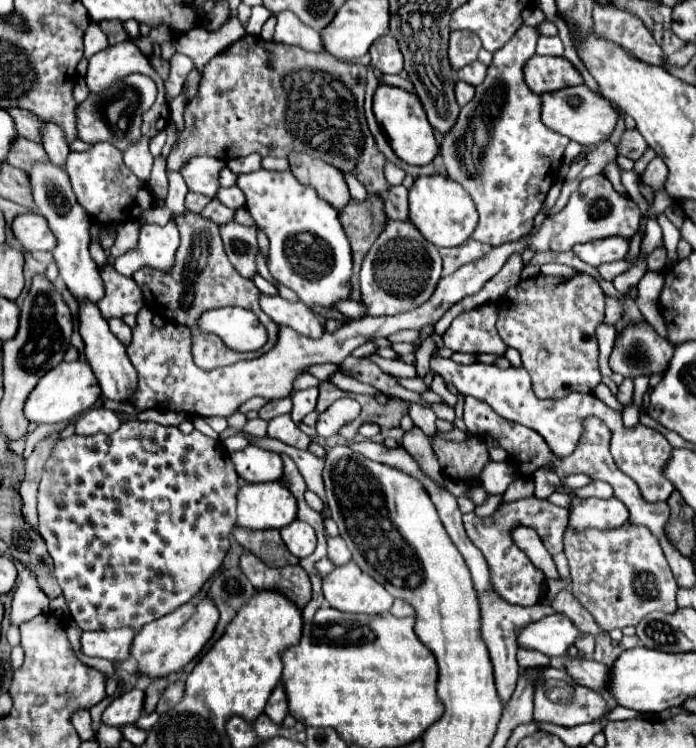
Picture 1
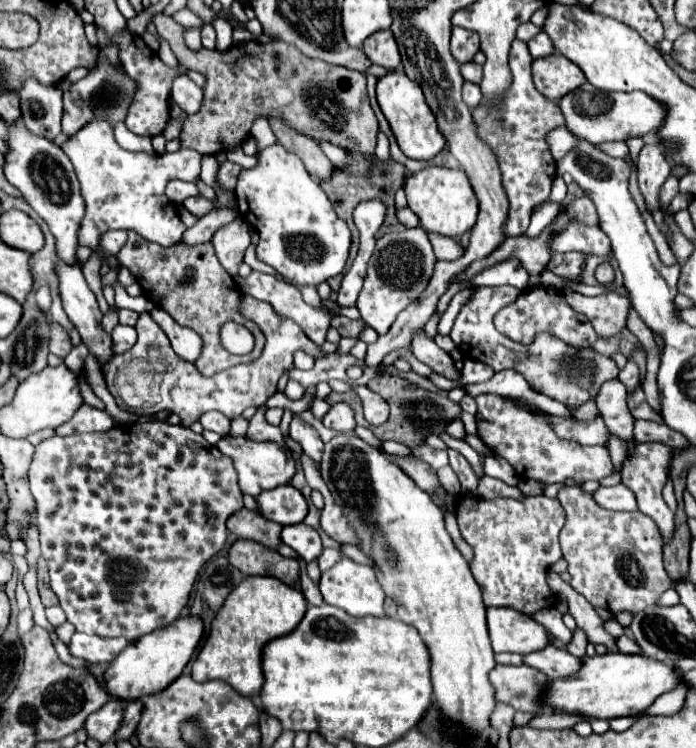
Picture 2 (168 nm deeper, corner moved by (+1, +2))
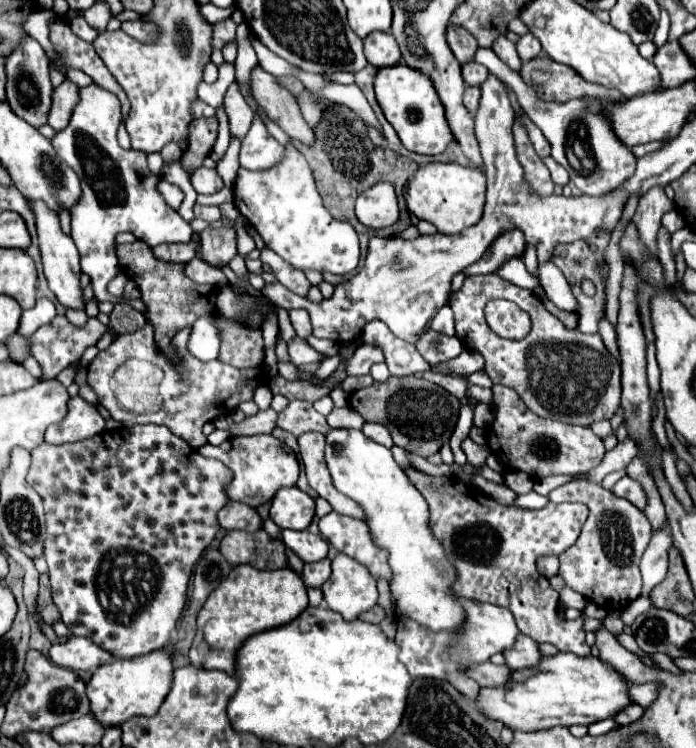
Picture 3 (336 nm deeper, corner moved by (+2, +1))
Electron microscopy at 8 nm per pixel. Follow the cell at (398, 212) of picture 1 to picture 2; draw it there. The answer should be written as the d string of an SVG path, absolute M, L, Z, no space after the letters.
M396 209L396 215L404 227L418 227L420 225L418 217L410 209Z

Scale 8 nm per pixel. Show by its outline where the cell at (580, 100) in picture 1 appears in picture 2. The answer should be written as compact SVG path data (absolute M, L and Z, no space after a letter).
M590 83L582 85L580 89L562 97L558 105L560 105L562 115L566 119L566 127L574 135L584 137L594 143L628 141L632 137L656 135L666 119L666 107L662 103L658 103L658 99L654 99L642 91L608 93L608 91L596 89Z

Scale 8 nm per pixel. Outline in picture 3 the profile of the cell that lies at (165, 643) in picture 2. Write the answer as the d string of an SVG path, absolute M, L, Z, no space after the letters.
M169 648L153 650L145 656L115 660L99 666L87 684L87 696L91 700L93 716L105 726L123 724L131 716L153 716L163 704L173 684L173 652Z

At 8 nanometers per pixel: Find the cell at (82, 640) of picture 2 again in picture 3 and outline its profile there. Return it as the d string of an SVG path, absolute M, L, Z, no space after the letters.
M73 636L67 644L53 644L49 650L49 658L63 668L71 670L93 670L105 662L113 662L113 654L89 642L89 638Z

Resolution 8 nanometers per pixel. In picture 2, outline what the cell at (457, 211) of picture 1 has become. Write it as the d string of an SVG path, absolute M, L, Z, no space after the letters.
M426 167L412 173L404 185L408 207L420 217L420 227L428 233L446 237L460 237L470 231L478 217L478 199L470 185L470 179L462 169L448 167Z

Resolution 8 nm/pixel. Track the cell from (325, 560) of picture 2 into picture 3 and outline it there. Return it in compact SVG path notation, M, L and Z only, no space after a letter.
M323 558L321 562L305 564L303 568L303 580L307 586L321 586L331 576L331 560Z

